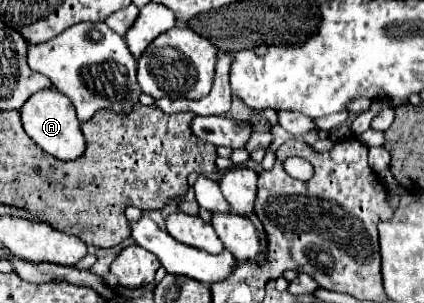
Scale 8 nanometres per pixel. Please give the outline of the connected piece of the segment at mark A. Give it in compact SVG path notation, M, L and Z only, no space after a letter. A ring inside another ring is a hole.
M43 89L35 95L31 95L25 105L19 109L21 119L23 119L23 129L25 133L49 155L69 161L69 159L77 159L83 155L85 151L85 139L81 133L81 123L75 117L75 109L71 105L71 101L61 95L57 89Z

